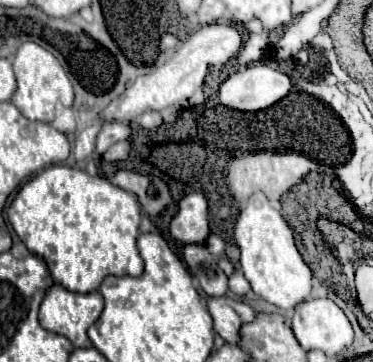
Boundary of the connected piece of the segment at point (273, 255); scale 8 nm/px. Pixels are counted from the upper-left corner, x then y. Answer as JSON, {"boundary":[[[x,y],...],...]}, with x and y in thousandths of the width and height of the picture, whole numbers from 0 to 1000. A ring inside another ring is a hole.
{"boundary":[[[684,533],[668,544],[635,599],[625,655],[646,693],[646,749],[673,782],[684,815],[705,820],[727,843],[743,843],[748,854],[786,854],[828,820],[834,743],[807,715],[769,610],[743,577],[721,566],[705,533]]]}

